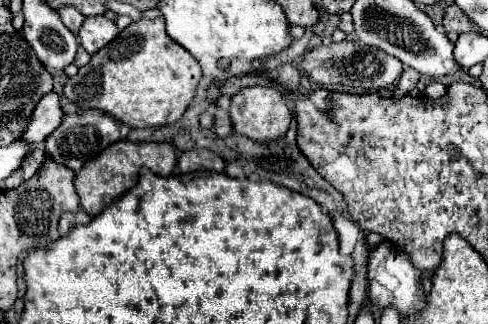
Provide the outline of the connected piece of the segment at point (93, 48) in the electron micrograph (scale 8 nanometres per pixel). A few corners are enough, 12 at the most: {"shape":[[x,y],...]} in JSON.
{"shape":[[105,16],[85,18],[79,42],[89,54],[109,44],[119,28]]}

